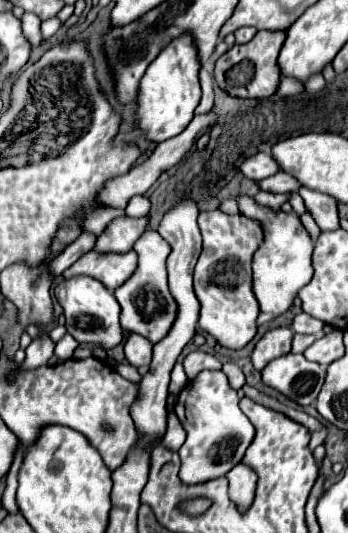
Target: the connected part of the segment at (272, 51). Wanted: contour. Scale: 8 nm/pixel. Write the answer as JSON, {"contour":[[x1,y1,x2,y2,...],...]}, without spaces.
{"contour":[[259,31,249,43,245,45,235,45,231,47,225,55,221,55,215,63,213,77,225,77,225,73,235,65,241,63,243,59,249,59,255,65,255,75,253,81,247,87,237,89,237,95,249,97,249,99,265,99,271,97,277,89,277,83,281,79,279,69,277,69,277,55,279,49,285,41,283,31]]}

